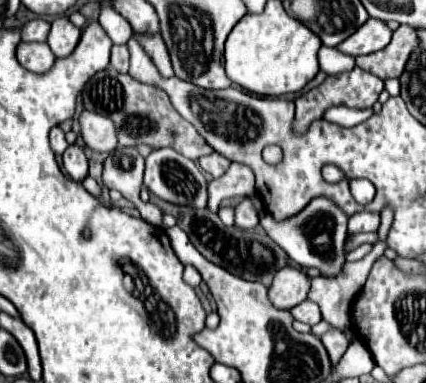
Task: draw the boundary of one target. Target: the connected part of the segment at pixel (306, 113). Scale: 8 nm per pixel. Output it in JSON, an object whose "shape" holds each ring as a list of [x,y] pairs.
{"shape":[[[354,67],[348,73],[336,75],[336,77],[326,77],[322,85],[310,89],[308,93],[304,93],[302,97],[298,97],[294,101],[295,104],[295,117],[294,117],[294,131],[296,133],[306,133],[306,129],[310,127],[310,123],[314,119],[320,119],[324,115],[324,111],[332,105],[346,105],[346,107],[354,107],[354,109],[366,109],[372,107],[378,101],[378,95],[384,89],[384,81],[380,81],[376,75],[362,71],[360,67]]]}

